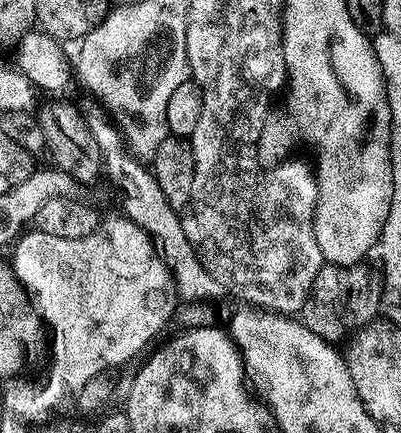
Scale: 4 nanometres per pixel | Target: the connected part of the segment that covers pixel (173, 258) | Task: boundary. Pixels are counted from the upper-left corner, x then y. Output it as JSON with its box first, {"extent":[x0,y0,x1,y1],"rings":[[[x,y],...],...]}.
{"extent":[84,101,219,300],"rings":[[[95,101],[84,109],[84,116],[92,136],[96,137],[96,142],[102,150],[105,174],[110,174],[118,186],[118,195],[122,198],[121,214],[150,235],[150,240],[154,242],[155,249],[174,279],[174,287],[178,290],[179,296],[183,300],[210,299],[214,294],[219,294],[218,284],[208,273],[208,269],[204,269],[188,241],[183,216],[174,211],[172,205],[168,205],[160,185],[156,185],[153,170],[130,150],[117,122],[108,114],[107,108],[101,102]]]}

